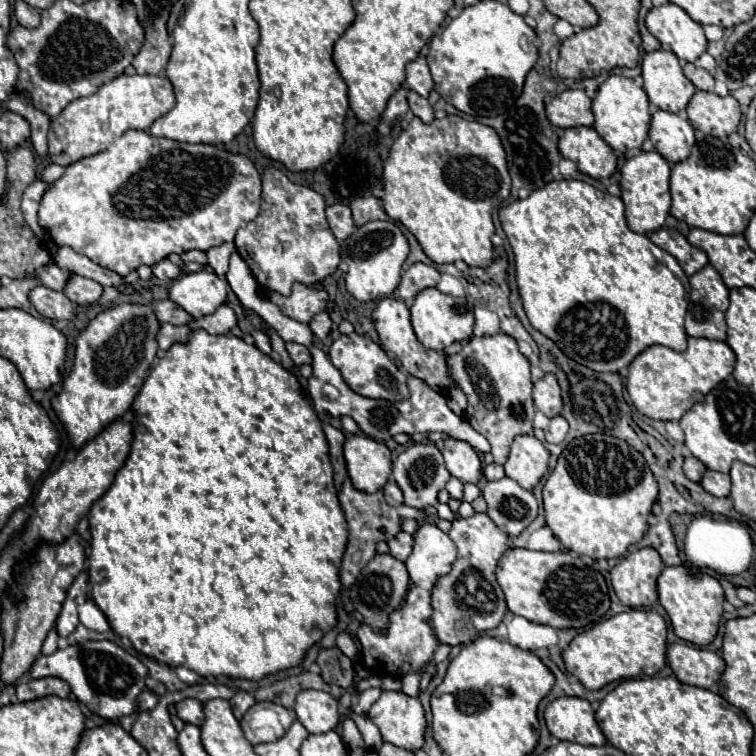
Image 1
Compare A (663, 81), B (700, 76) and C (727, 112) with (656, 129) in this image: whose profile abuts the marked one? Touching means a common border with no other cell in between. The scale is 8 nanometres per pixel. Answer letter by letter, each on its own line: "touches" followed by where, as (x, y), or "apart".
A: touches (668, 111)
B: apart
C: touches (690, 123)

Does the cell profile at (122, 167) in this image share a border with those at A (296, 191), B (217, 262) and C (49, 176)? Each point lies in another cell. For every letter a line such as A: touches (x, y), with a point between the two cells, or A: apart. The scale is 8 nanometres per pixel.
A: touches (257, 214)
B: touches (220, 244)
C: touches (61, 176)

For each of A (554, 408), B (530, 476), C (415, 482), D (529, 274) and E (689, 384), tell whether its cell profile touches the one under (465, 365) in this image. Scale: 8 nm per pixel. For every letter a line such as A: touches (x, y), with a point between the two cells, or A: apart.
A: touches (532, 396)
B: touches (512, 443)
C: apart
D: apart
E: apart

